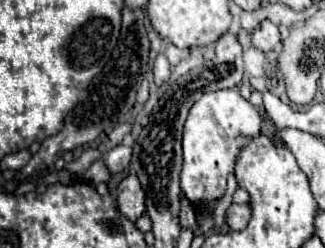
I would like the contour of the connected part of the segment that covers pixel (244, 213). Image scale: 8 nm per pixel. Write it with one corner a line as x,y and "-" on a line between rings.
230,204
224,218
232,230
244,230
250,220
250,208
248,204

